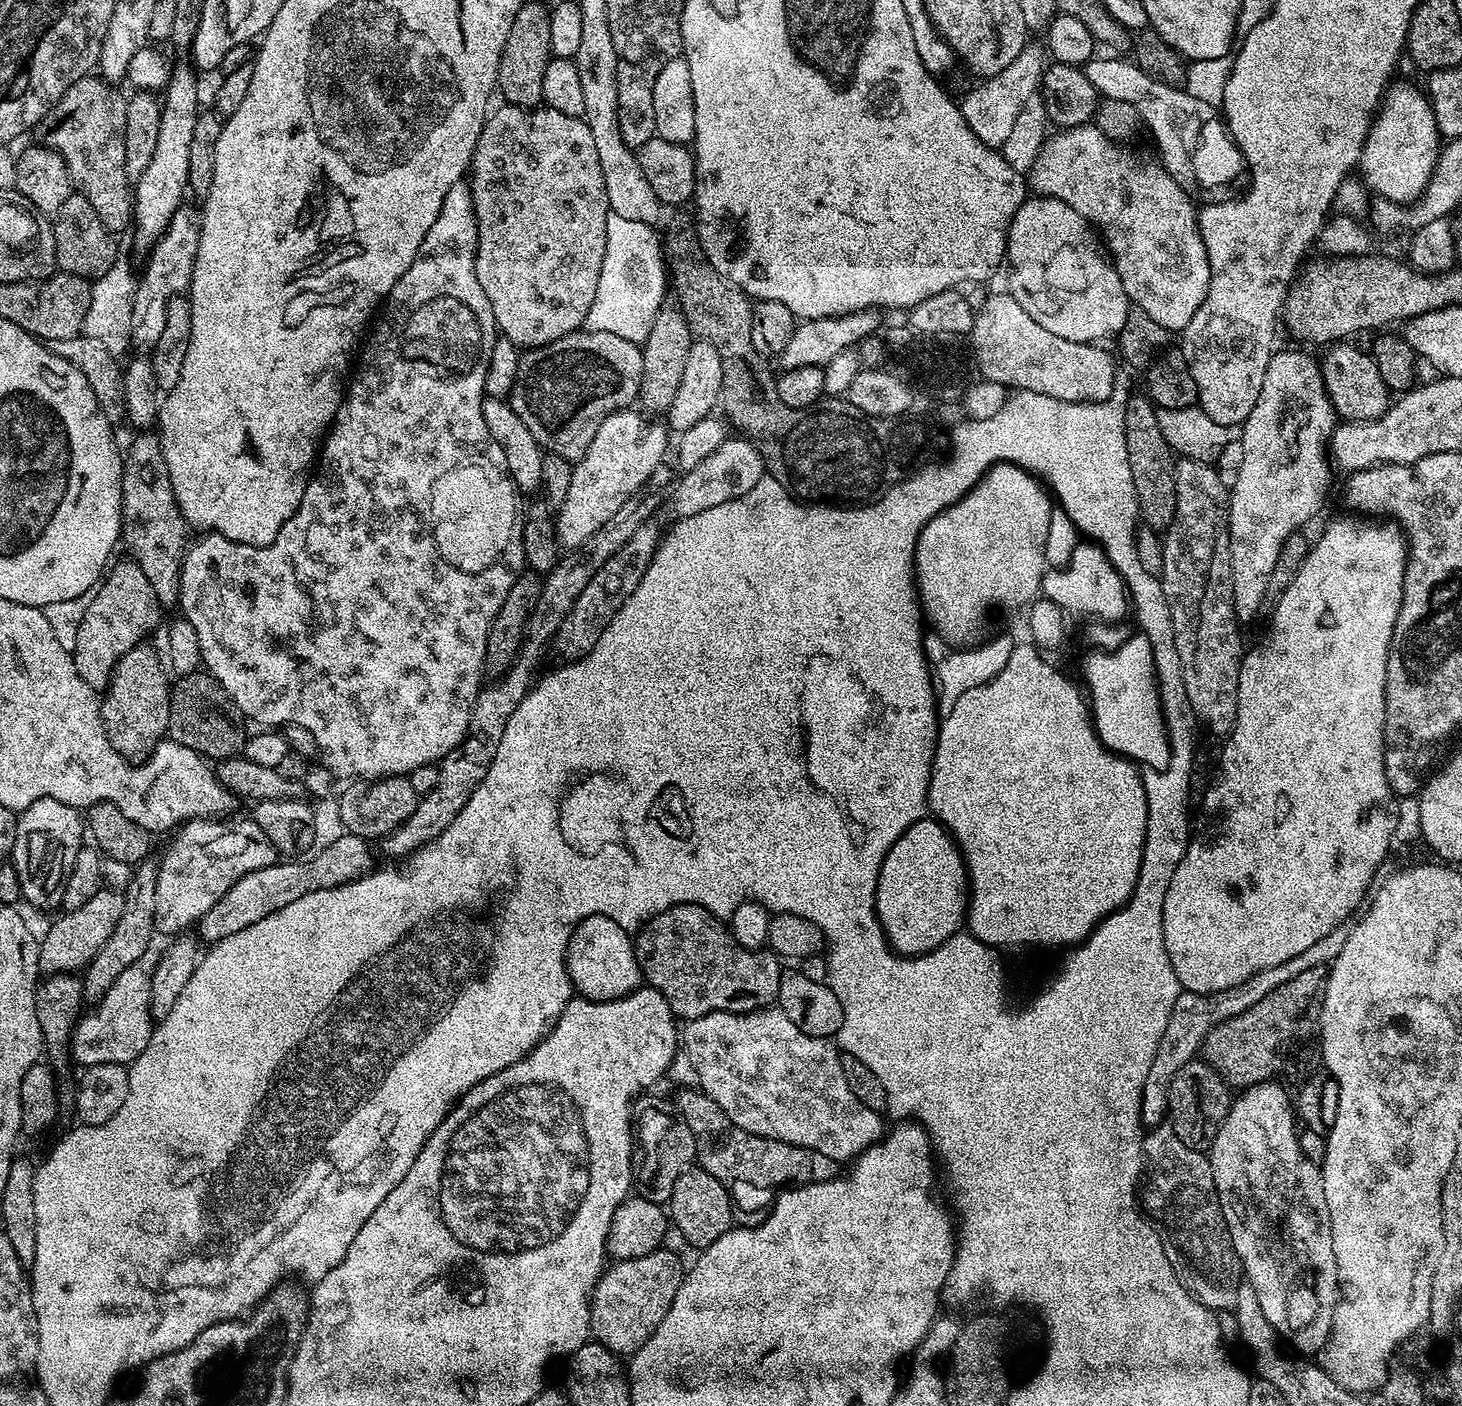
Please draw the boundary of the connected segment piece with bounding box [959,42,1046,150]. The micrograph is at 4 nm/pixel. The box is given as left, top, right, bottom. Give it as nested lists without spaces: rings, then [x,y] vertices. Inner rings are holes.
[[[1029,42],[1024,45],[1022,54],[1018,54],[1018,58],[1006,66],[1006,70],[996,76],[981,79],[977,88],[965,94],[964,100],[959,101],[960,113],[962,118],[966,118],[966,126],[974,130],[974,138],[978,138],[978,142],[997,150],[1003,149],[1018,114],[1022,114],[1022,106],[1026,106],[1026,102],[1037,95],[1045,67],[1045,49],[1041,45],[1039,48],[1035,42]]]

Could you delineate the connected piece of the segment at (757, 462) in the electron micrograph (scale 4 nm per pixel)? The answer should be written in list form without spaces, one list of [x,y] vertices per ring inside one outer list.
[[[729,438],[723,444],[718,446],[704,461],[699,462],[693,469],[685,471],[680,477],[681,480],[675,481],[676,489],[672,492],[672,512],[673,517],[683,518],[702,514],[702,510],[710,510],[713,506],[722,506],[722,502],[730,502],[734,498],[742,498],[758,486],[760,480],[765,479],[765,461],[762,454],[752,445],[751,440],[747,438]]]

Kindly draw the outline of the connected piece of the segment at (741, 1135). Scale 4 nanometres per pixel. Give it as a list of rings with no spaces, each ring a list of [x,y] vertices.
[[[699,1090],[684,1092],[674,1103],[675,1111],[690,1126],[690,1134],[696,1139],[695,1163],[718,1178],[732,1196],[733,1205],[744,1212],[767,1209],[774,1197],[789,1186],[817,1184],[837,1179],[841,1165],[818,1150],[806,1150],[802,1146],[787,1144],[781,1140],[762,1138],[741,1128],[733,1128],[730,1118],[706,1093]]]

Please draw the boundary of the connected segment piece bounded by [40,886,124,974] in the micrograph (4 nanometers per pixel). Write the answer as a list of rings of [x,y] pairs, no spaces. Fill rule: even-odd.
[[[101,887],[90,902],[78,906],[78,910],[70,910],[60,914],[60,917],[48,928],[48,933],[40,940],[40,970],[44,974],[57,972],[79,973],[87,968],[90,961],[106,946],[106,938],[114,934],[114,926],[118,926],[118,918],[122,918],[124,905],[123,892],[115,892],[113,888]]]

